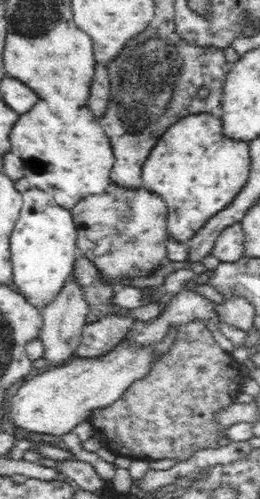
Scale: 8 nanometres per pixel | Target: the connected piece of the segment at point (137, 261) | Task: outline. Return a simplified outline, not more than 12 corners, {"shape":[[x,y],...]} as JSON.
{"shape":[[110,182],[70,209],[111,287],[166,261],[161,195]]}

